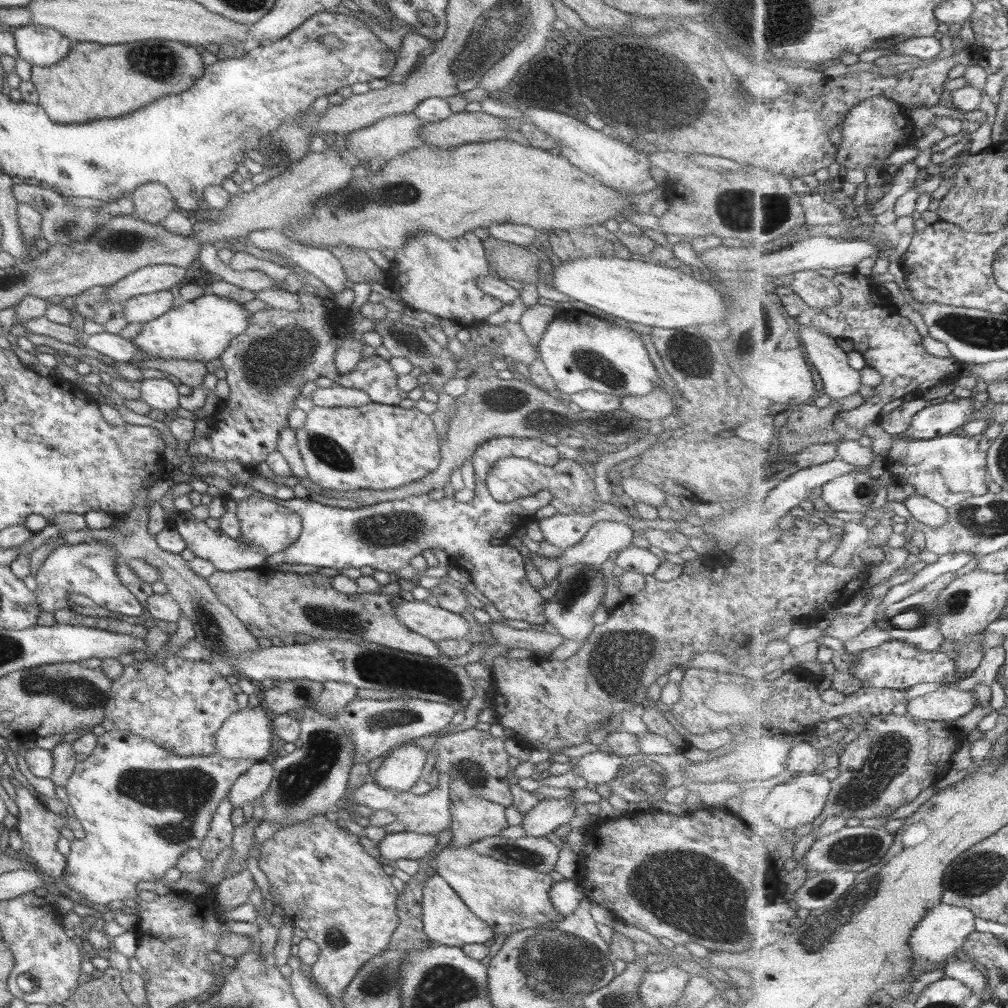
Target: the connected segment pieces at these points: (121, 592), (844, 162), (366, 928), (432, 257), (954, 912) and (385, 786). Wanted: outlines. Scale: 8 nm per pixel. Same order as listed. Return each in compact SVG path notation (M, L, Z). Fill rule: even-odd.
M83 542L81 544L67 545L63 544L53 549L43 560L43 564L39 566L37 574L35 574L35 588L34 596L35 603L39 608L40 613L55 613L59 610L68 610L67 596L69 594L76 594L90 598L90 600L97 606L111 611L115 616L138 617L143 613L143 608L140 603L131 595L131 592L117 580L115 576L115 552L99 542Z
M874 97L871 99L868 99L867 101L861 102L858 106L855 106L848 114L847 117L844 119L843 124L841 124L841 135L842 140L841 144L838 146L838 153L836 154L836 160L839 165L841 165L843 170L851 169L851 170L865 170L867 166L872 166L877 168L879 171L883 168L887 168L888 166L883 167L883 162L887 160L887 156L891 154L892 152L895 152L895 150L899 150L899 148L903 148L905 146L913 145L914 140L918 137L918 135L915 135L915 126L910 121L910 118L907 116L905 112L905 108L903 108L901 105L899 105L897 102L894 102L894 100L891 100L887 97Z
M321 815L283 827L259 847L257 866L265 874L272 904L279 906L293 926L301 928L307 939L318 946L318 957L311 964L311 980L327 996L338 998L346 984L370 958L390 945L390 936L398 925L395 899L398 892L383 871L379 858L365 853L359 840Z
M419 231L414 235L409 235L405 242L394 250L393 260L389 261L389 267L384 271L384 285L395 292L400 302L406 307L407 311L417 310L426 312L445 320L456 321L461 326L478 326L481 322L496 310L499 310L503 303L492 296L483 294L476 287L475 279L488 273L489 267L486 261L482 241L472 232L466 232L455 238L442 239L435 238L434 234Z
M944 902L928 912L910 938L914 951L913 968L917 974L942 968L946 965L945 962L955 957L955 954L964 948L970 934L976 931L975 917L974 911L968 908L951 906Z
M410 741L394 746L392 753L381 759L372 781L383 790L407 792L421 776L426 752Z

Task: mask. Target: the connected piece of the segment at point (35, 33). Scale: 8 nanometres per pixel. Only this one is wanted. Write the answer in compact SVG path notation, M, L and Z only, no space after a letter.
M28 24L11 31L16 54L31 66L49 67L61 61L72 43L59 31L44 26Z

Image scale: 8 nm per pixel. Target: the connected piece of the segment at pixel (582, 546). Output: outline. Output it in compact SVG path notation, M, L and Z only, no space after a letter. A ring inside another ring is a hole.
M605 520L597 521L587 529L587 532L583 534L577 544L565 548L555 560L545 560L545 558L539 558L539 556L531 556L531 564L533 564L533 568L535 568L535 570L541 575L545 586L549 586L563 567L580 565L599 568L602 563L609 560L609 554L611 554L611 552L618 553L632 544L632 531L633 529L625 523L622 524L615 521Z

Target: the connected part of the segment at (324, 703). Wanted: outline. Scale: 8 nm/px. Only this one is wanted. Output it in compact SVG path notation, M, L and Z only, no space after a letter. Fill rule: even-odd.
M325 682L321 686L321 694L311 707L324 717L335 716L358 692L355 687L339 682Z

